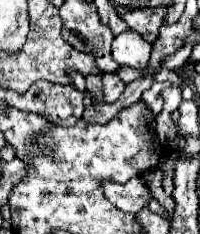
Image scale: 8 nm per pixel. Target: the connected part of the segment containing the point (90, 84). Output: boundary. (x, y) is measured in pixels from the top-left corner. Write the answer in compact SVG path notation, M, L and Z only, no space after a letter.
M85 75L85 87L95 97L97 103L103 103L103 95L101 95L101 75Z

